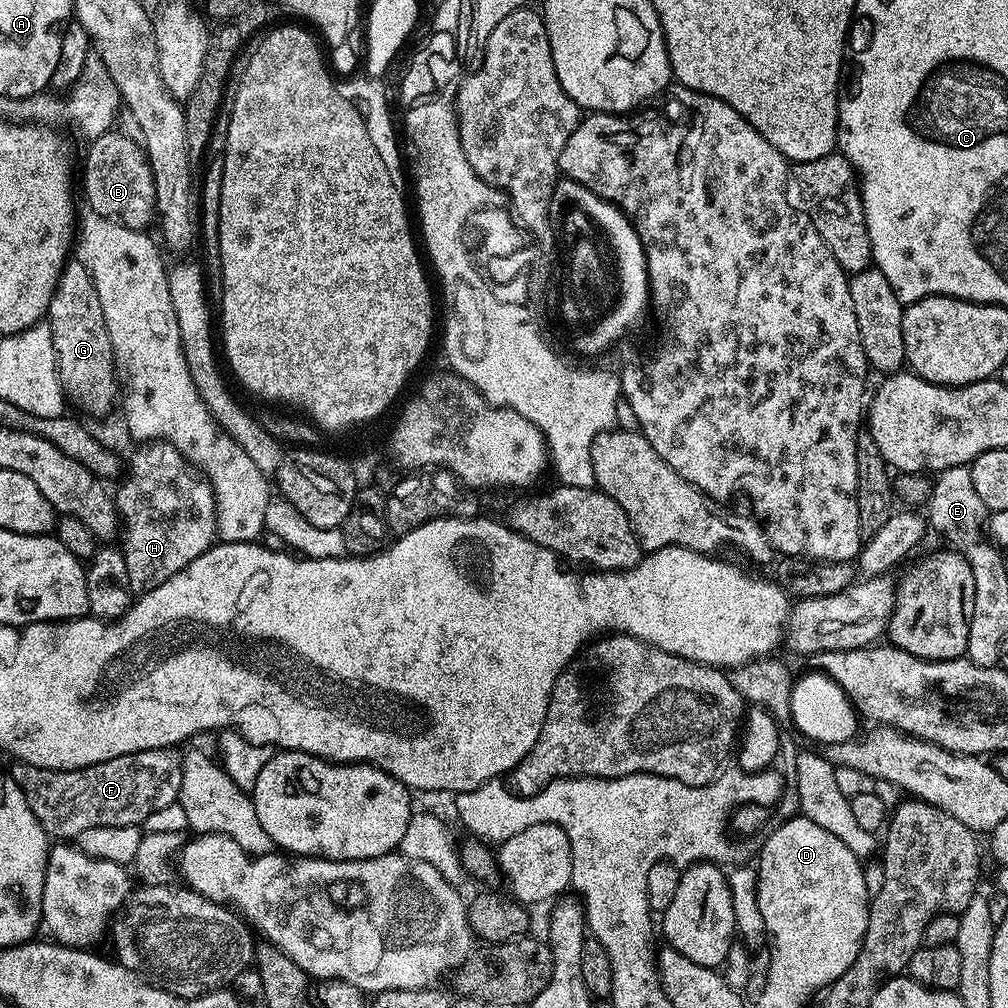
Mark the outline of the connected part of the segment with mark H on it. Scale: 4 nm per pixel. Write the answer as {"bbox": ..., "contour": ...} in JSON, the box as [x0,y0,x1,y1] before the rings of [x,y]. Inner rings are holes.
{"bbox":[114,442,217,594],"contour":[[[148,442],[137,448],[140,449],[133,454],[132,461],[127,461],[124,485],[115,489],[114,499],[122,525],[122,536],[124,532],[122,551],[126,574],[130,578],[133,593],[143,594],[181,572],[186,565],[194,562],[194,558],[213,547],[217,539],[216,499],[207,480],[173,444]]]}

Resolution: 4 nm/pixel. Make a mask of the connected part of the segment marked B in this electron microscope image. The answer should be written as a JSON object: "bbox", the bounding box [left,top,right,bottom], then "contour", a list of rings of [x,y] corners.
{"bbox":[84,130,157,231],"contour":[[[113,130],[102,138],[91,141],[87,148],[88,153],[84,156],[84,196],[88,199],[87,207],[102,218],[118,222],[130,230],[145,231],[151,220],[153,223],[157,210],[152,169],[148,167],[148,158],[144,155],[143,147],[137,141],[126,138],[120,131]]]}

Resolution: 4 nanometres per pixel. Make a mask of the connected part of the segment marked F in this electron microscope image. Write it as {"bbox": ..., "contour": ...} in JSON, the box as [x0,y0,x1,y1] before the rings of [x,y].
{"bbox":[10,748,182,840],"contour":[[[172,748],[142,750],[74,771],[46,770],[16,762],[10,774],[18,782],[44,832],[54,840],[74,840],[83,830],[99,826],[143,825],[154,810],[177,803],[182,766],[181,757],[174,753]]]}

